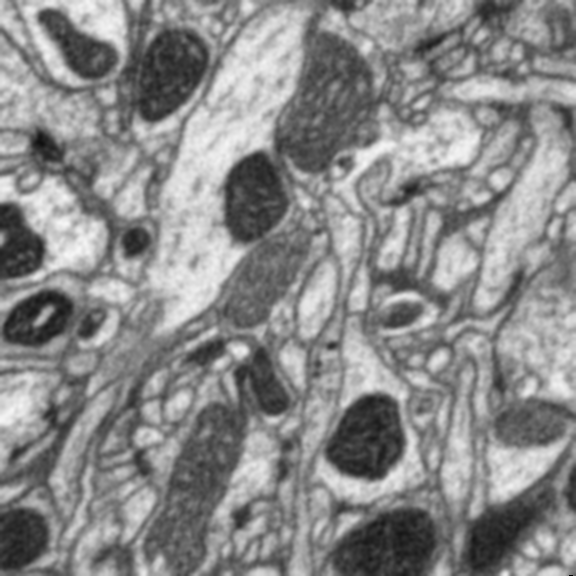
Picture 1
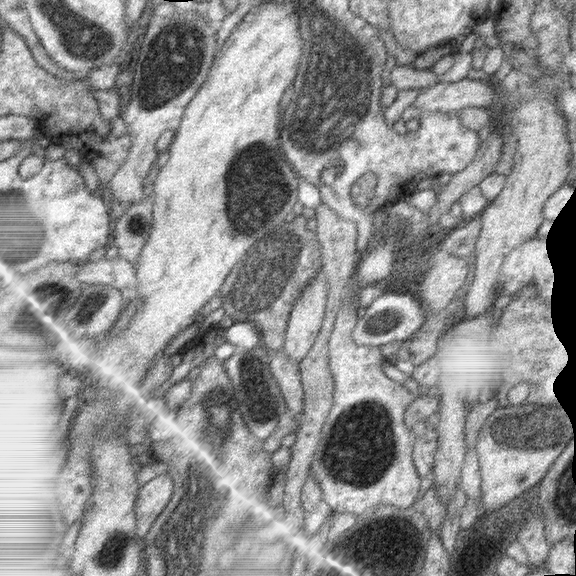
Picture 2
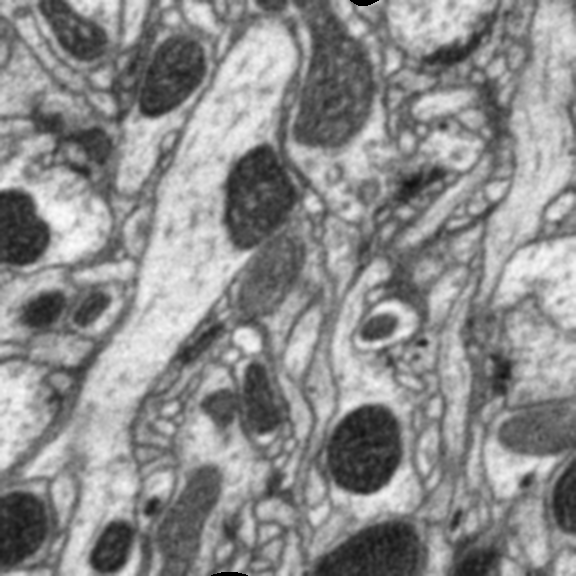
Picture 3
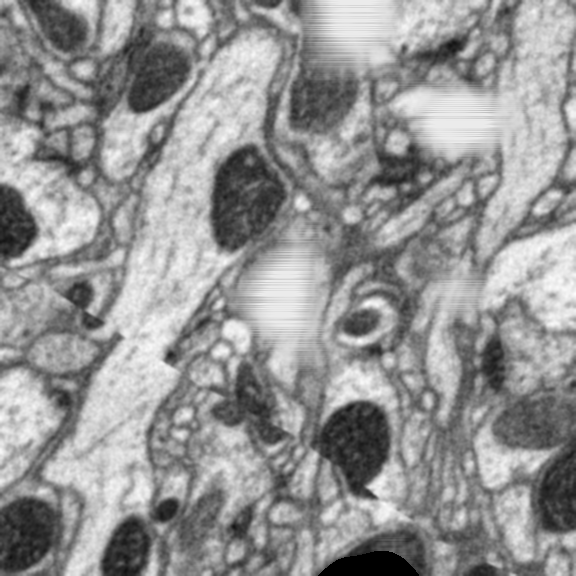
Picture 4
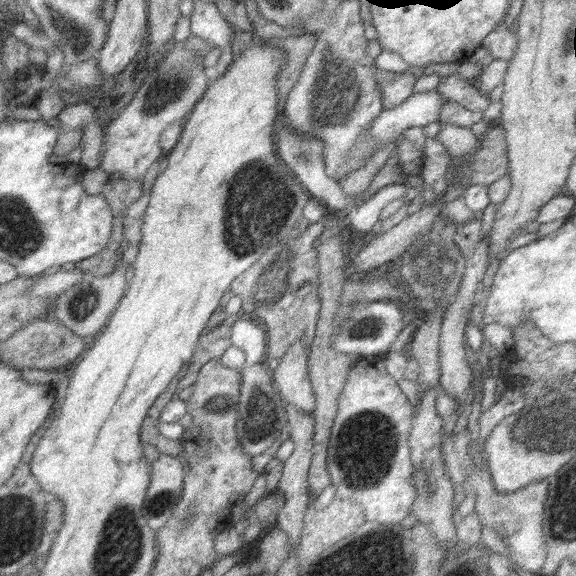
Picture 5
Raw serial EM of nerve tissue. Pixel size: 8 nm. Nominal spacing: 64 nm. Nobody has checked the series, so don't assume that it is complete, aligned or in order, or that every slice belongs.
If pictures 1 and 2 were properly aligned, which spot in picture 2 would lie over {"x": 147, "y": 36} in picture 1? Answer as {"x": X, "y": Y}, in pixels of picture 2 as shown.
{"x": 148, "y": 22}

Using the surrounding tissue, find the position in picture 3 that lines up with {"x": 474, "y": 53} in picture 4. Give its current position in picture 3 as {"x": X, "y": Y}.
{"x": 485, "y": 58}

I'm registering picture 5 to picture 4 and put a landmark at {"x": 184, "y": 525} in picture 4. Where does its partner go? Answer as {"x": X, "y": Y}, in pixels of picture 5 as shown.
{"x": 173, "y": 520}

